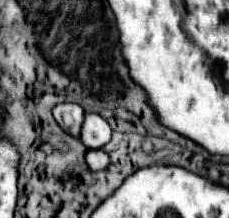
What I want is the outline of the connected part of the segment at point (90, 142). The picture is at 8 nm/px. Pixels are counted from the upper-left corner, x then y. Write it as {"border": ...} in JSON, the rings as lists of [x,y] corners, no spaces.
{"border":[[[86,113],[82,133],[80,133],[82,143],[88,149],[100,149],[110,141],[110,137],[112,137],[112,127],[106,123],[106,119],[94,113]]]}

